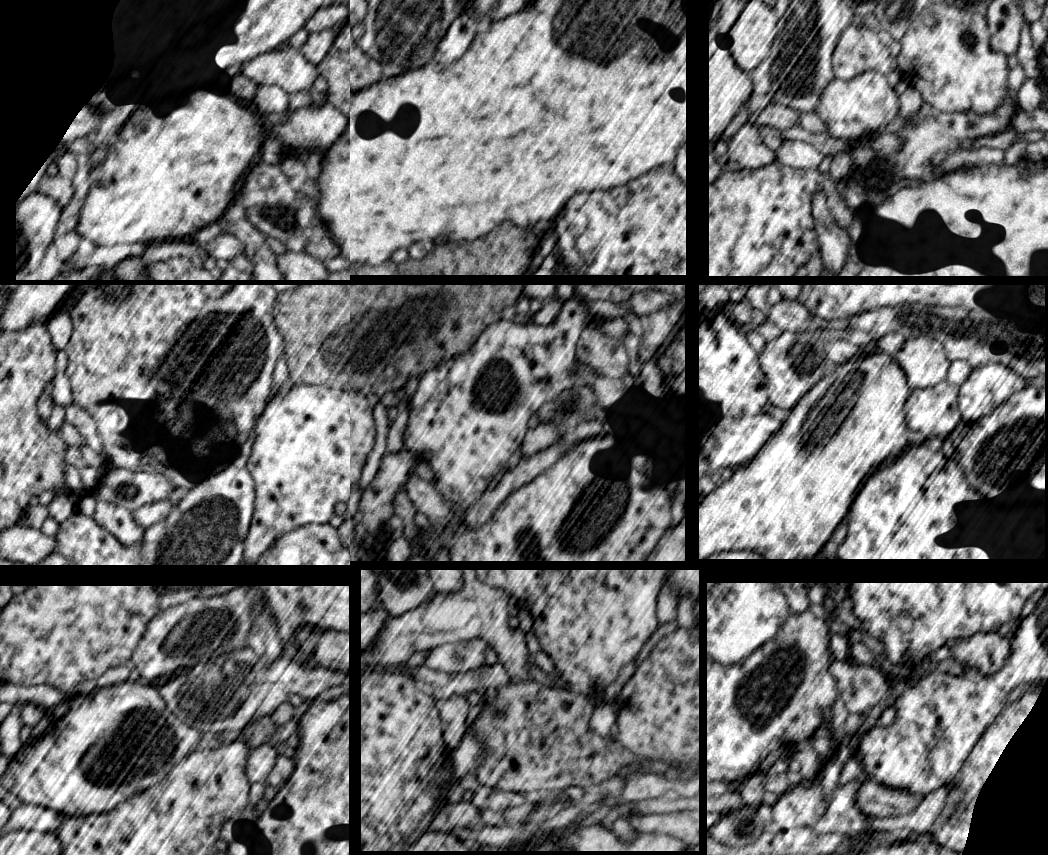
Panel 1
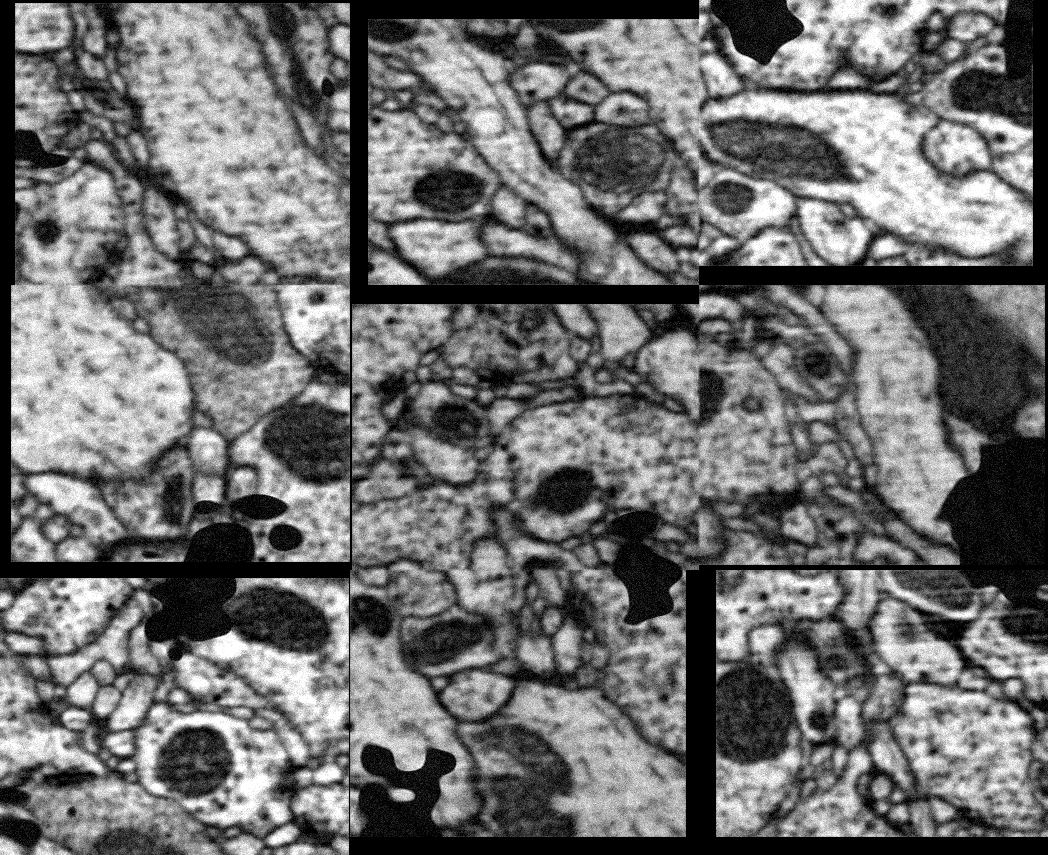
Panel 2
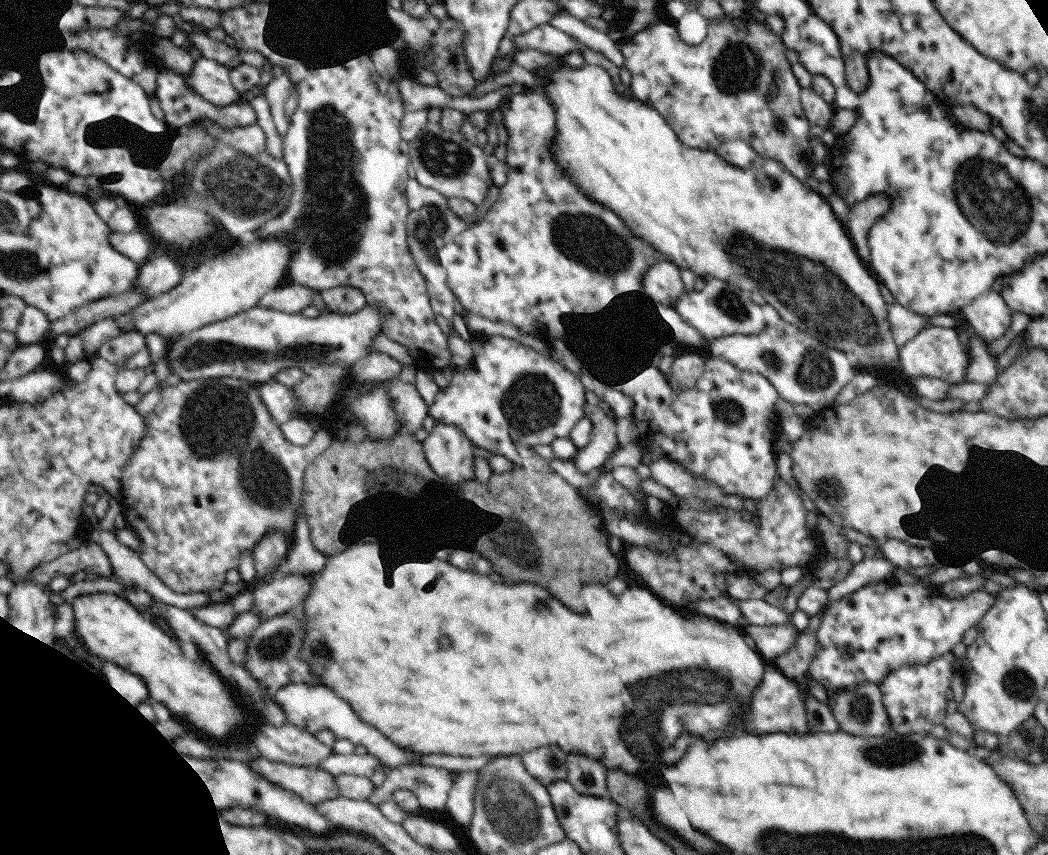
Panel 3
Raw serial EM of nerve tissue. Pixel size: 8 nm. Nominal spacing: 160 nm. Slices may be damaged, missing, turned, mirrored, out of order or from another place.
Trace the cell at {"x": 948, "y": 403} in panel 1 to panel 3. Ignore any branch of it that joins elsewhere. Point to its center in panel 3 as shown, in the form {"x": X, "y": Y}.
{"x": 905, "y": 325}

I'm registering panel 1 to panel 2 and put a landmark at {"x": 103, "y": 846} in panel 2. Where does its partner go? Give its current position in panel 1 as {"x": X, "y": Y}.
{"x": 463, "y": 264}

